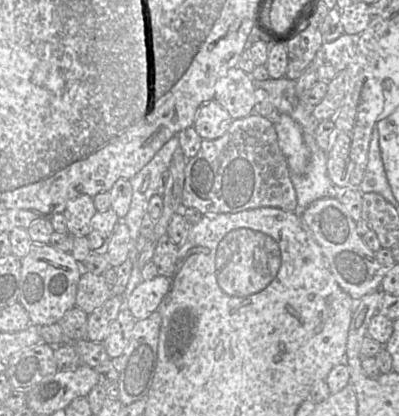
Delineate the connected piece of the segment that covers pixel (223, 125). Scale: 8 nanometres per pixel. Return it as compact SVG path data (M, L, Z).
M213 99L198 108L193 127L203 140L215 140L228 131L232 121L229 113Z

